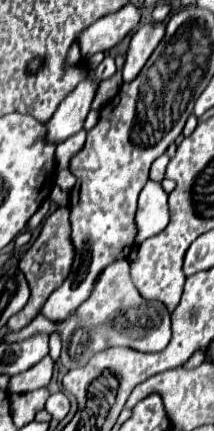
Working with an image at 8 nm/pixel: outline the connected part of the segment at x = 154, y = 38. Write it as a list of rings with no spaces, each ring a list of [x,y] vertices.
[[[142,24],[128,46],[126,52],[126,62],[124,62],[124,82],[132,82],[138,72],[142,70],[142,66],[146,64],[146,60],[150,58],[150,54],[154,52],[154,48],[160,44],[162,36],[164,36],[164,24]]]

